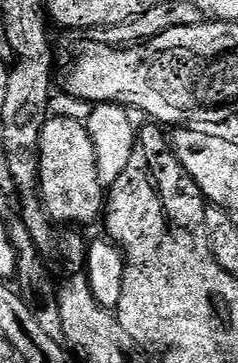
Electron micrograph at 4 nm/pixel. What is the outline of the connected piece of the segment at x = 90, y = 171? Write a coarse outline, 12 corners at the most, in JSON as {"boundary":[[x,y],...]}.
{"boundary":[[47,118],[39,185],[55,224],[104,211],[85,122]]}

